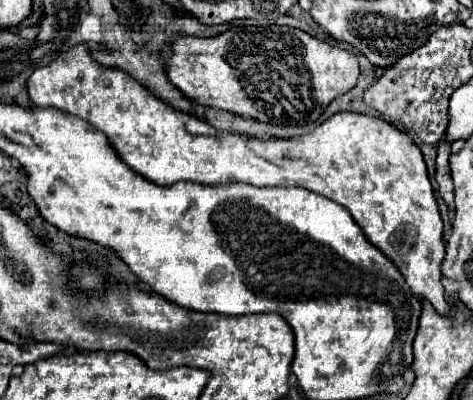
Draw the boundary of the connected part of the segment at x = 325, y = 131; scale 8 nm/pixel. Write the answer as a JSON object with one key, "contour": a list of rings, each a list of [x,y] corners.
{"contour":[[[77,44],[75,48],[55,58],[51,64],[37,68],[27,80],[27,90],[37,108],[55,108],[63,114],[77,116],[89,122],[95,130],[103,132],[117,156],[131,170],[155,184],[169,186],[179,180],[189,180],[209,186],[229,182],[245,182],[253,186],[301,186],[345,206],[365,236],[401,270],[415,296],[429,300],[441,316],[453,316],[453,304],[447,302],[441,284],[441,260],[445,256],[443,222],[433,186],[427,176],[423,154],[407,134],[395,132],[395,128],[391,128],[381,118],[355,112],[337,112],[309,134],[273,140],[247,138],[227,130],[215,132],[211,124],[205,124],[199,118],[177,112],[171,106],[163,104],[125,72],[103,68],[92,60],[85,44]]]}

